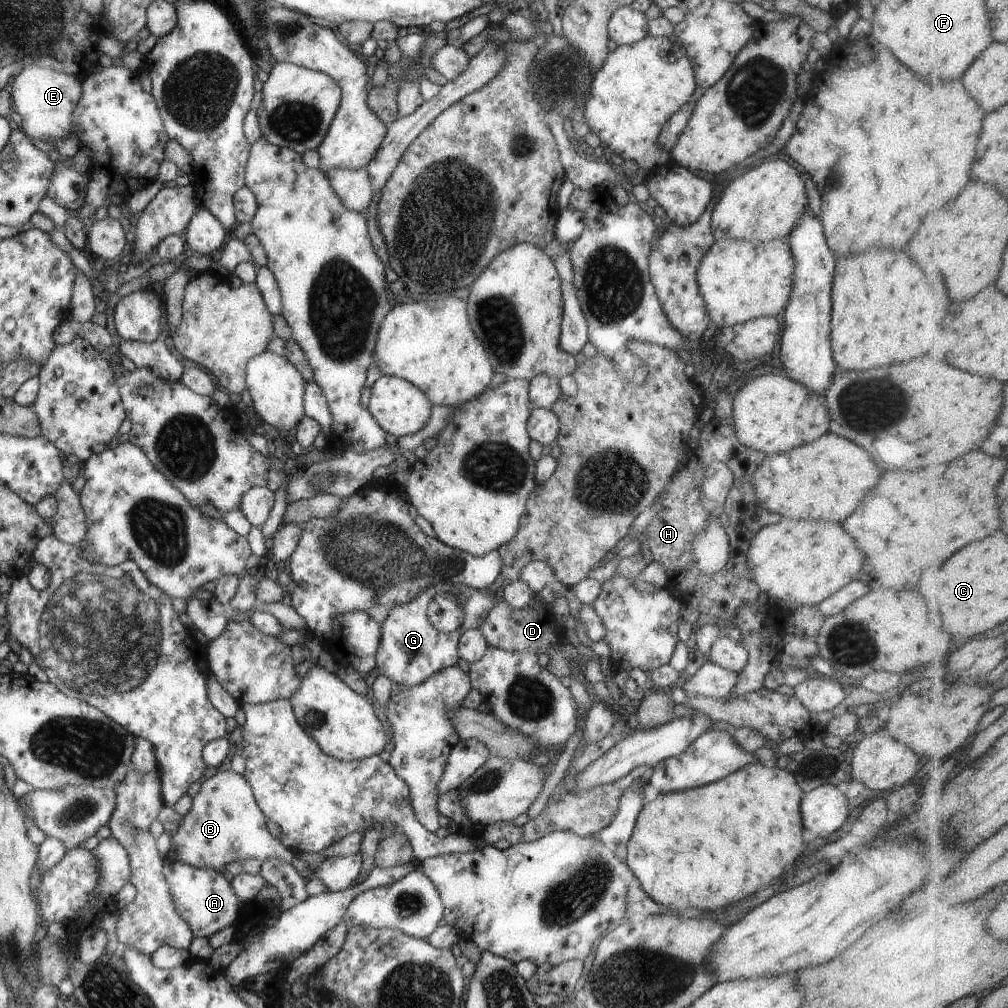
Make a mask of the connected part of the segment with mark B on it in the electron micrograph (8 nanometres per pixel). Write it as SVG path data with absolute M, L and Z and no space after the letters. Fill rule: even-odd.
M231 770L216 773L200 783L199 788L191 799L189 811L181 817L175 834L170 836L168 856L173 861L188 864L200 869L213 869L222 873L225 864L244 858L256 858L263 862L267 858L274 858L289 863L294 858L294 851L281 844L279 839L271 836L265 826L266 816L257 806L252 788L243 775Z

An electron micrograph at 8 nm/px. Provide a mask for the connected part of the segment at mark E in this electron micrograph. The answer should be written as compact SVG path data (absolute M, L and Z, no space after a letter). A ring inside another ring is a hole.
M27 67L13 78L10 97L12 108L21 119L20 130L29 139L68 138L70 112L80 97L80 81L76 76L51 69Z

